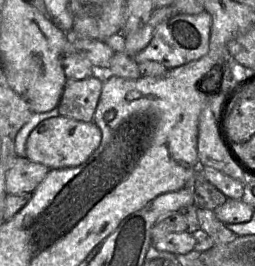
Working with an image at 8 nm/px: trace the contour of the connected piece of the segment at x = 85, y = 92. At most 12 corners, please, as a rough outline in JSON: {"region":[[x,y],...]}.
{"region":[[66,80],[57,110],[93,121],[103,80]]}

